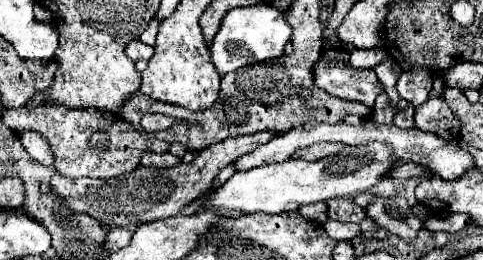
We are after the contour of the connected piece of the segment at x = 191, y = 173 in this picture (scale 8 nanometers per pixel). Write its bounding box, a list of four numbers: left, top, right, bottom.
[20,131,276,229]

